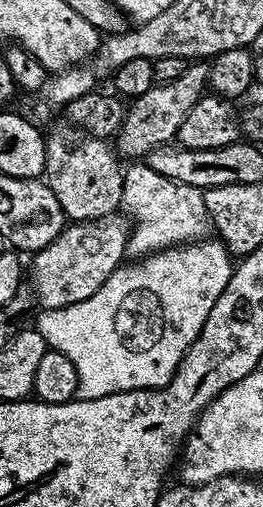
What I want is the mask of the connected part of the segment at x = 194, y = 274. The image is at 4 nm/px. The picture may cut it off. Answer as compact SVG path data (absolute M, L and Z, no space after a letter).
M219 240L208 243L193 245L196 246L194 248L181 247L180 262L154 262L147 266L146 280L152 284L152 296L156 302L145 304L144 313L140 316L134 334L120 336L119 330L113 326L110 318L115 316L115 310L128 305L131 296L140 290L140 264L136 262L119 267L89 302L67 306L64 310L39 313L36 329L42 334L47 347L51 351L62 353L76 366L76 372L79 373L77 397L81 401L95 402L116 394L139 394L166 388L170 375L173 375L172 370L175 370L178 362L184 358L184 353L190 348L188 340L197 339L198 333L207 329L211 312L215 310L220 296L227 290L234 277L234 260L224 243Z

